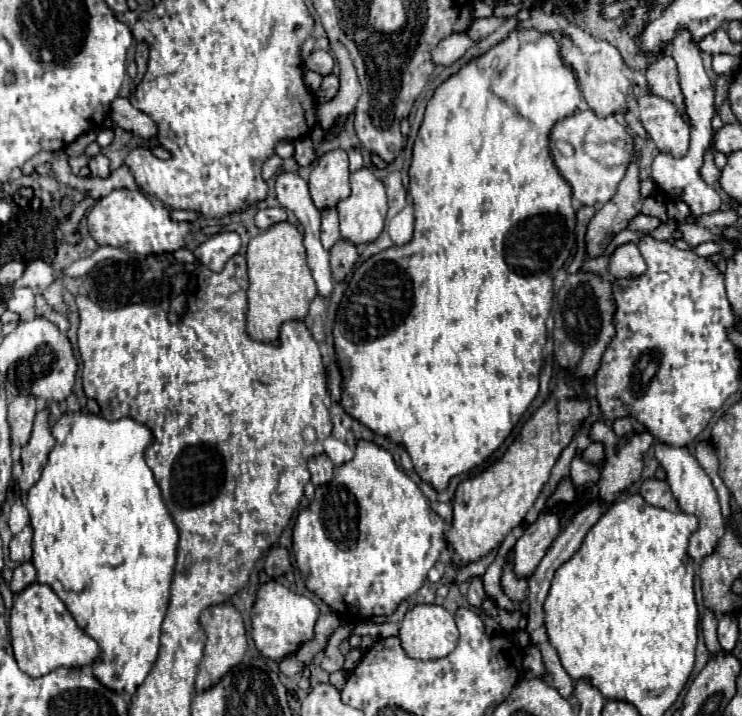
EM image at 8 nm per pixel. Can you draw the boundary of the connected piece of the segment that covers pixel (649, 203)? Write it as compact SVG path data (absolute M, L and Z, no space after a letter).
M652 196L645 198L641 212L646 215L657 217L662 222L667 222L669 219L666 205L657 201Z

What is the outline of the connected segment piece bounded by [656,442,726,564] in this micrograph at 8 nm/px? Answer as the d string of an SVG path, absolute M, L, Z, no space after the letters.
M658 442L656 444L656 458L660 460L662 468L666 470L666 476L668 476L668 484L674 492L674 496L678 498L678 504L680 504L680 510L682 512L688 512L688 514L694 514L698 516L700 520L700 528L690 536L690 548L688 548L688 554L690 558L700 564L706 556L714 554L720 538L724 536L726 528L724 528L724 520L722 520L722 514L720 514L720 504L718 504L718 496L716 496L716 490L712 486L712 480L708 478L708 474L702 470L702 466L696 462L696 458L690 454L688 448L672 448L668 444L662 444Z

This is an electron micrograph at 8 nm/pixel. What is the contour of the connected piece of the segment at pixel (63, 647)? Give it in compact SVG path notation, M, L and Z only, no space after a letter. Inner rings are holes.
M40 582L30 584L18 596L10 614L10 636L18 666L30 676L44 676L56 668L92 666L100 658L100 646L90 638L68 612L56 592Z

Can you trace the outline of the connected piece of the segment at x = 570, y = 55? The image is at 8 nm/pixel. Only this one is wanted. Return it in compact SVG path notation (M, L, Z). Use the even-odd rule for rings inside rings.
M536 4L536 10L532 10L532 16L530 16L532 28L536 28L540 32L556 32L560 36L564 62L574 68L574 72L580 80L582 96L586 98L588 106L596 112L596 116L606 118L610 114L626 114L628 112L626 96L628 96L628 92L634 90L634 82L624 74L622 54L612 44L592 38L590 34L580 30L576 24L572 24L564 16L556 16L556 14L546 16L544 10L538 6L540 4Z

